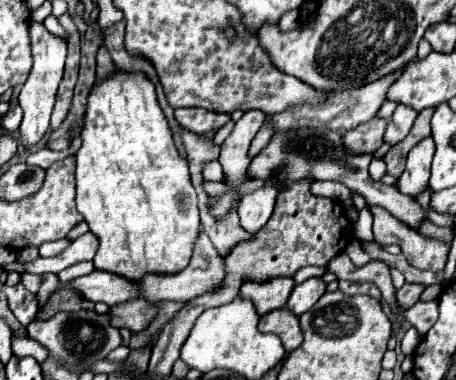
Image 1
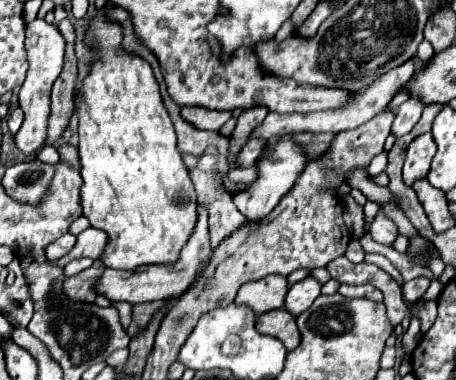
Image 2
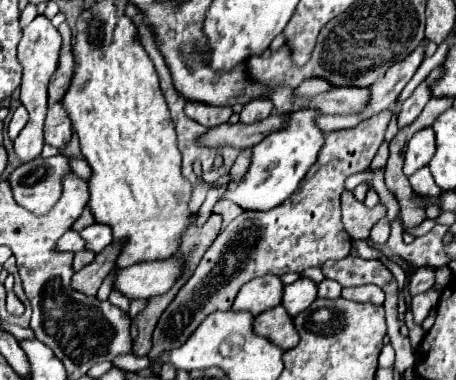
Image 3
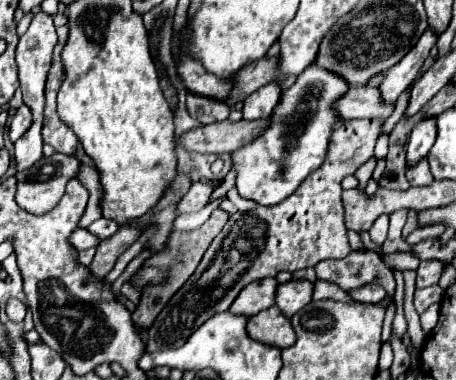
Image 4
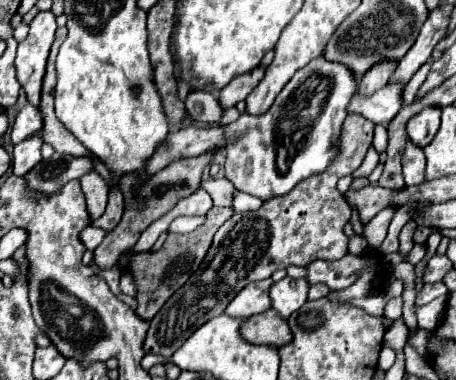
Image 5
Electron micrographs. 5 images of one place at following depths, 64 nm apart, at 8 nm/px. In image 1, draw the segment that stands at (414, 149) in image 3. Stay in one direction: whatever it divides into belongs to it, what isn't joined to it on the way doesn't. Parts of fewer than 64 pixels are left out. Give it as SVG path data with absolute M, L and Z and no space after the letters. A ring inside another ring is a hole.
M428 136L416 144L406 158L406 170L398 180L398 190L416 198L424 188L428 188L430 178L430 162L434 156L434 140Z

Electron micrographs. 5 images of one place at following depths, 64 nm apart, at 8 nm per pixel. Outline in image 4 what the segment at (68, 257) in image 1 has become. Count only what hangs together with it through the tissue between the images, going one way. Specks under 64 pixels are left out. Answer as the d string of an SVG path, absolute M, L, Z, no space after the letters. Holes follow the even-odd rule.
M100 218L100 220L92 222L92 224L88 226L88 230L90 230L92 234L96 234L100 240L104 240L104 238L112 236L112 234L118 230L118 224L116 224L116 220L106 220L106 218Z

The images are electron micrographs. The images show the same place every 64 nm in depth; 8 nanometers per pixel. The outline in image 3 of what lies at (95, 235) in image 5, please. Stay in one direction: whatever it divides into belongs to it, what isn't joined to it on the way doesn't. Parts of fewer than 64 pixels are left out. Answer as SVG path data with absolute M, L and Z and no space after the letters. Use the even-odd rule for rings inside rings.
M70 230L68 234L64 234L64 236L60 238L58 248L60 248L60 250L70 250L70 252L80 252L80 250L84 250L84 242L82 242L80 232Z

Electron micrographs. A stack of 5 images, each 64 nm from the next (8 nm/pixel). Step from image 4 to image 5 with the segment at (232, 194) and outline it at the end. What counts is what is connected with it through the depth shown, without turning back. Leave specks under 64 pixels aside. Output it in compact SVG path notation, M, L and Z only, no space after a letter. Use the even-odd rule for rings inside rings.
M236 192L232 206L234 206L236 212L254 212L262 206L262 200L256 198L256 196L248 196L244 192Z

